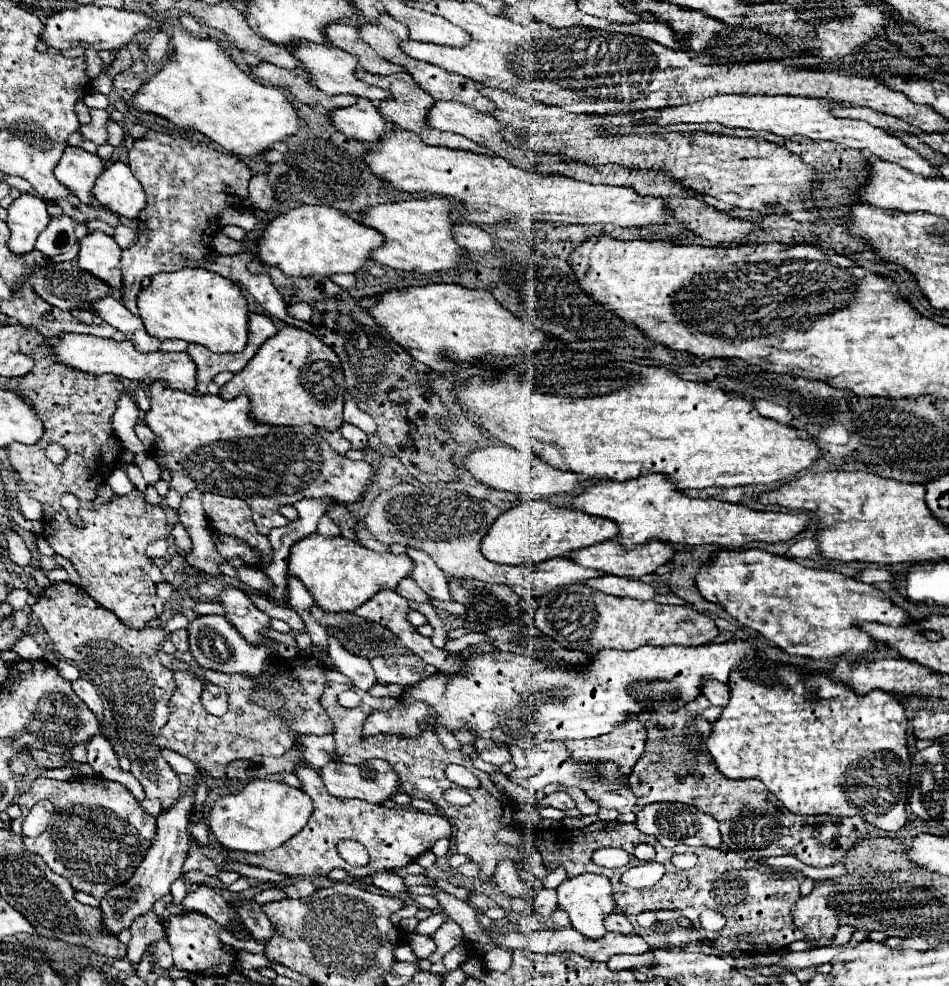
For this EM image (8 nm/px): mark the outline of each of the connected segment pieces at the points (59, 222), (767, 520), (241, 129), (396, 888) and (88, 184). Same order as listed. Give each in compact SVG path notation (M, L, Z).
M59 215L49 221L47 229L37 237L35 249L43 253L45 259L53 259L55 255L67 253L77 243L73 233L73 219L67 215Z
M643 471L637 479L629 481L599 481L585 487L571 501L573 509L579 509L587 515L597 515L611 519L619 525L617 541L621 547L631 549L651 539L671 541L681 545L705 545L715 543L725 549L739 549L745 543L763 541L763 543L781 543L793 539L801 533L809 521L807 513L769 513L753 511L745 505L723 503L717 499L689 499L683 493L677 493L675 485L659 473Z
M173 27L171 45L173 45L171 57L167 65L161 67L151 79L147 79L139 87L139 91L133 95L133 107L137 111L155 113L171 121L175 127L199 131L213 143L221 145L227 153L233 153L239 157L259 155L271 149L273 143L297 133L299 119L297 119L293 105L283 97L283 91L261 85L255 79L251 79L231 61L231 57L213 39L199 39L181 27Z
M381 871L381 873L375 873L371 875L371 883L383 891L387 891L389 895L399 895L405 891L403 887L403 879L399 875L393 875L389 871Z
M67 147L59 165L55 167L55 177L69 191L73 191L81 203L93 205L95 199L91 195L91 189L103 169L105 165L95 153L87 153L79 147Z

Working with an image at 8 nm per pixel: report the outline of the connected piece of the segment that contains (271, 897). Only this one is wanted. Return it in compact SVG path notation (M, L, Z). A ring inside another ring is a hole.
M275 885L275 887L267 889L267 891L261 891L261 893L253 895L253 897L251 897L251 901L253 901L253 903L259 903L259 905L261 905L261 903L269 903L269 901L275 901L275 899L283 899L285 895L283 895L281 887L283 887L283 885Z

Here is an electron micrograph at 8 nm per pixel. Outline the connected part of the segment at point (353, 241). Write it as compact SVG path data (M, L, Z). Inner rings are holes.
M299 205L295 209L289 209L283 215L277 215L275 219L267 221L263 225L261 237L257 239L257 259L263 265L279 267L287 277L313 277L313 275L323 275L331 277L335 273L357 273L363 263L369 259L369 253L383 243L381 233L375 229L369 229L361 225L359 221L349 219L345 213L325 207L325 205Z

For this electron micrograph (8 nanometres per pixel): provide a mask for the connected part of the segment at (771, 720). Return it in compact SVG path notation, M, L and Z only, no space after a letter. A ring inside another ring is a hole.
M759 661L751 671L733 671L731 679L729 679L729 689L731 689L731 699L729 705L723 709L723 715L719 721L713 723L713 733L707 739L707 747L709 753L713 755L717 769L729 777L729 779L761 779L767 789L779 799L779 803L783 807L787 807L791 813L797 815L841 815L841 817L861 817L867 823L875 825L877 829L883 831L899 831L905 821L907 821L907 811L905 811L905 787L909 783L909 775L911 775L911 759L909 759L909 749L907 749L907 729L909 729L909 719L905 715L903 705L899 703L899 699L891 693L885 691L871 691L865 697L857 697L853 693L853 689L843 687L839 683L829 681L829 677L825 675L805 675L801 673L795 665L783 665L783 663L775 663L775 661ZM809 681L817 683L817 693L813 697L807 697L805 685Z

